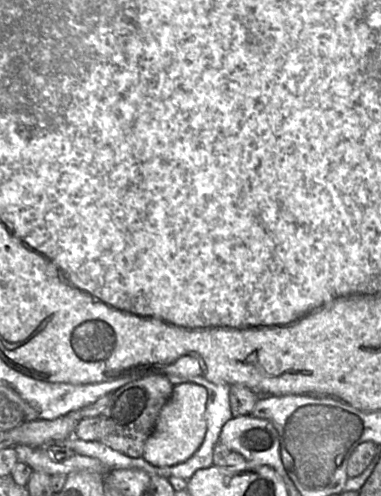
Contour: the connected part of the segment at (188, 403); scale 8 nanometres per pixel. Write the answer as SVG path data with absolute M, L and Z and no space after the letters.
M194 383L173 388L172 395L161 409L153 432L146 440L142 457L153 466L167 467L185 462L201 446L206 433L205 410L207 390Z

